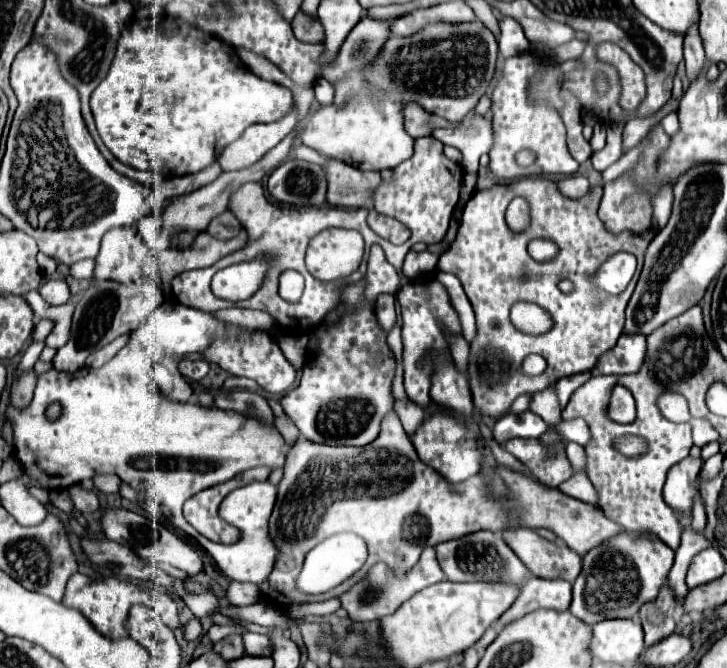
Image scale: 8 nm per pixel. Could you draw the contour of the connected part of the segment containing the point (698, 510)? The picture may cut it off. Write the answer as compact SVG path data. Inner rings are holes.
M700 497L694 501L694 505L692 507L692 529L696 529L696 531L704 531L706 526L706 514L704 505L702 505L702 501L700 501Z

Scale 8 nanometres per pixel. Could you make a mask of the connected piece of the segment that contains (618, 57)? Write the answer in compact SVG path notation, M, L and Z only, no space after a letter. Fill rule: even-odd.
M602 43L598 47L598 57L602 61L612 63L618 69L620 81L622 81L620 105L622 105L624 111L634 113L640 107L640 103L644 101L644 97L646 97L644 71L624 51L620 51L620 47L616 47L614 43Z

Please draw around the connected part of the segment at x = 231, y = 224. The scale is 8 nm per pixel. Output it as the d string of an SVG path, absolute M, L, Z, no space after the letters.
M226 209L224 213L216 215L216 217L210 221L210 225L208 225L206 231L208 231L212 237L216 237L216 239L228 241L228 239L236 237L240 229L242 229L242 227L240 227L236 215L234 215L230 209Z

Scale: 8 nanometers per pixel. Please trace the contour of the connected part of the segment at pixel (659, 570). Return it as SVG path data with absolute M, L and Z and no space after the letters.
M618 535L582 557L584 567L572 585L570 613L588 625L604 619L634 619L644 603L654 601L666 585L668 569L672 569L674 551L652 535Z

